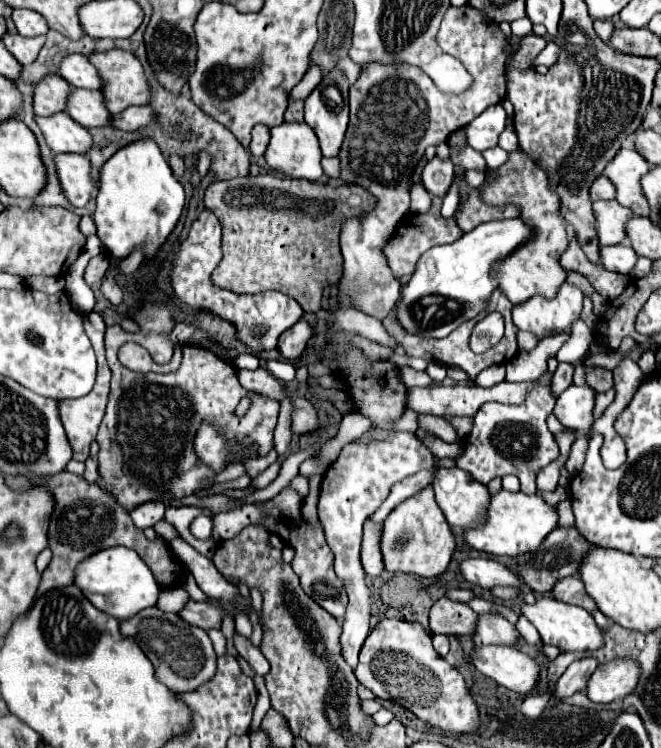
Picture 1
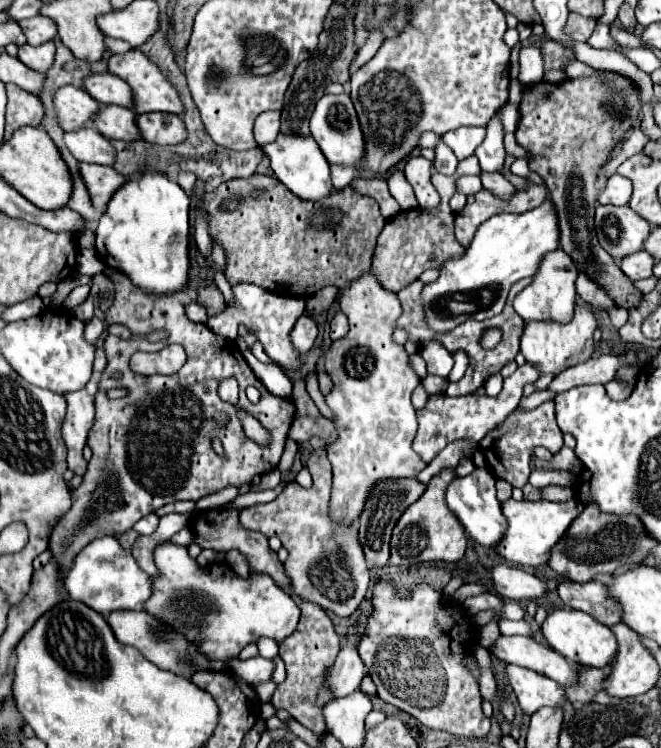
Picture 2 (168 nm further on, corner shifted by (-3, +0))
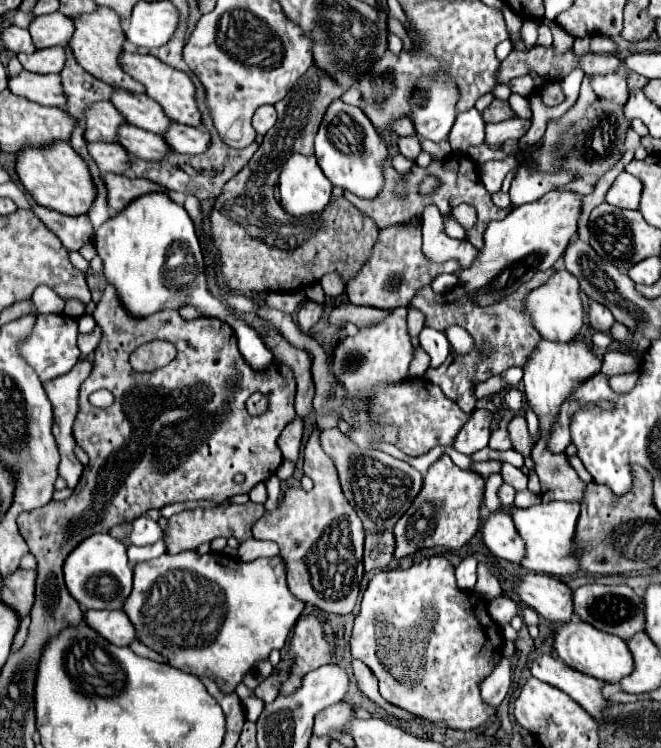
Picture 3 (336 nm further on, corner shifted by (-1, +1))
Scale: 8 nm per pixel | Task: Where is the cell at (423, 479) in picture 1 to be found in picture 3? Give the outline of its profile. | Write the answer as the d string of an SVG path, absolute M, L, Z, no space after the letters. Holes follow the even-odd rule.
M486 408L472 412L470 420L464 424L464 428L460 430L454 448L462 454L472 454L476 450L482 450L484 446L488 446L490 440L490 424L494 420L494 414Z

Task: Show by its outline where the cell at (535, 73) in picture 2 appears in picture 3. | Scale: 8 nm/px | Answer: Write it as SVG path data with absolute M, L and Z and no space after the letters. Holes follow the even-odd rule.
M504 4L502 14L504 14L504 18L506 18L506 26L510 28L512 36L518 36L518 34L520 34L520 28L522 28L522 18L520 18L520 16L516 16L516 12L514 12L514 10L510 10L510 6L508 6L508 4Z

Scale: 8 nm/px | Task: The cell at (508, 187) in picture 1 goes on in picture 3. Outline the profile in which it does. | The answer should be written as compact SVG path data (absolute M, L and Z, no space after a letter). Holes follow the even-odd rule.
M558 270L544 286L540 286L528 294L526 312L532 316L532 322L544 340L570 342L578 336L578 332L584 324L584 304L582 304L580 288L576 288L576 286L578 286L576 278L570 272Z

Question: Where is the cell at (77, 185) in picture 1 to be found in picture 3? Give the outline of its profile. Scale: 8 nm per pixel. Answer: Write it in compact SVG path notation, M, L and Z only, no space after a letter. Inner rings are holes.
M104 174L104 182L108 188L108 204L114 212L122 212L132 200L150 194L150 192L166 192L160 184L154 184L144 178L130 178L124 174Z

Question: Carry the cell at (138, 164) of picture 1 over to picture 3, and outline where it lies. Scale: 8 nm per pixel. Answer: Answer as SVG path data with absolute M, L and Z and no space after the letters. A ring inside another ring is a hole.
M146 194L130 202L116 218L104 222L96 232L96 252L104 262L106 282L114 286L122 306L134 318L146 318L160 310L180 310L182 306L194 306L202 316L218 318L228 322L236 330L238 348L246 362L256 370L266 370L274 360L272 352L266 348L262 336L246 324L234 310L216 300L206 286L206 266L194 224L186 210L172 202L166 194ZM172 252L190 252L184 256L184 264L190 268L170 266Z

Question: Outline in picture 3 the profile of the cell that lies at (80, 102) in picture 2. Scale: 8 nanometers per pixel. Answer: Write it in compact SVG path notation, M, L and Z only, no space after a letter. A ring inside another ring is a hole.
M112 102L90 106L86 112L86 140L88 142L118 142L118 128L126 118L114 108Z

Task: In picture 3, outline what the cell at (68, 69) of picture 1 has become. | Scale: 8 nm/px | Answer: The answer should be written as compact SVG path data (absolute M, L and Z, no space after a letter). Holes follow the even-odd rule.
M116 88L112 96L112 104L124 114L124 118L130 124L144 128L148 132L162 136L168 132L172 124L170 118L166 118L162 106L152 98L148 98L146 94L134 94L134 92Z

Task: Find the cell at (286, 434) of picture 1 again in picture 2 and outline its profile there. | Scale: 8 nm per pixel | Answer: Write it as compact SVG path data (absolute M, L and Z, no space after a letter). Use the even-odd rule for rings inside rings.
M286 439L286 449L284 449L284 455L282 455L280 463L278 463L278 469L280 469L282 473L292 467L294 457L296 457L296 451L298 451L298 445L296 445L292 439Z

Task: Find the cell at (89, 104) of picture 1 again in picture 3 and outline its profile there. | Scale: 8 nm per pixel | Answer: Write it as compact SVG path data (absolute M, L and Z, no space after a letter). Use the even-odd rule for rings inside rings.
M124 124L118 130L118 142L136 158L142 158L148 162L152 162L152 160L162 162L162 158L170 154L170 146L166 144L166 140L162 136L146 132L132 124Z

